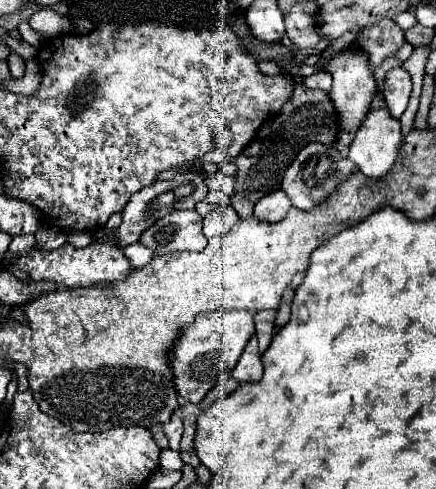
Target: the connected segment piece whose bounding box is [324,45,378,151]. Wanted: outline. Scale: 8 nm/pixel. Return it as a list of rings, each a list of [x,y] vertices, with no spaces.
[[[348,45],[346,49],[334,53],[326,63],[324,63],[324,71],[328,71],[332,75],[332,91],[330,91],[330,99],[334,101],[334,107],[338,111],[338,117],[342,121],[342,127],[340,127],[340,135],[338,135],[338,143],[336,147],[342,151],[350,145],[350,141],[354,139],[354,133],[356,129],[360,127],[360,121],[366,117],[366,113],[370,111],[370,103],[376,95],[376,81],[373,74],[369,70],[369,55]]]

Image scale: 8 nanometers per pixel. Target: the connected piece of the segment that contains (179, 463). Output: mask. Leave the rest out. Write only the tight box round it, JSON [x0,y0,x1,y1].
[160,449,184,471]

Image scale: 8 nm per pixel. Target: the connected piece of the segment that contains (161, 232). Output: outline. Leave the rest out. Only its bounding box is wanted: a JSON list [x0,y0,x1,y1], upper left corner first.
[140,209,206,255]

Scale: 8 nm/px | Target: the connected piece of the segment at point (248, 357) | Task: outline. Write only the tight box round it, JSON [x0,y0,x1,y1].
[232,337,262,383]

